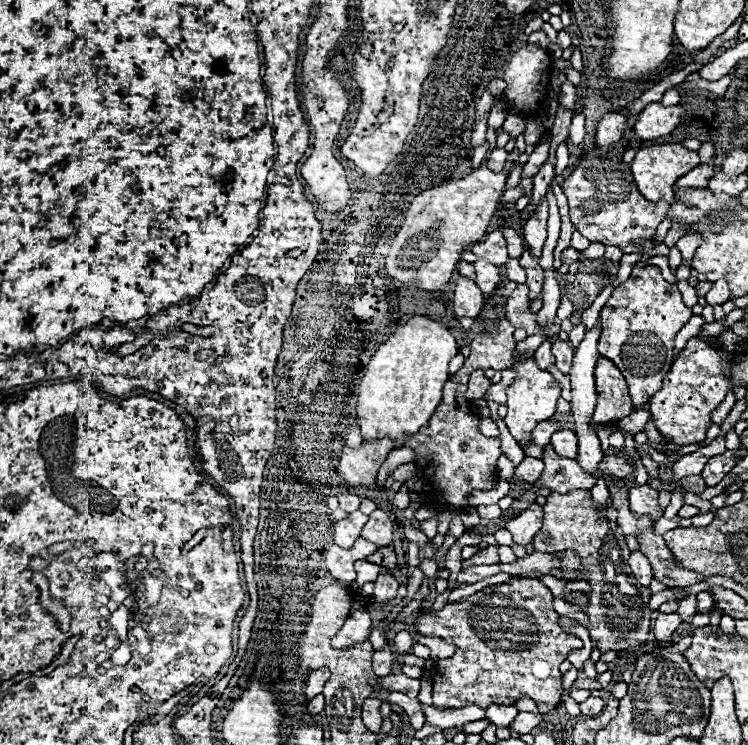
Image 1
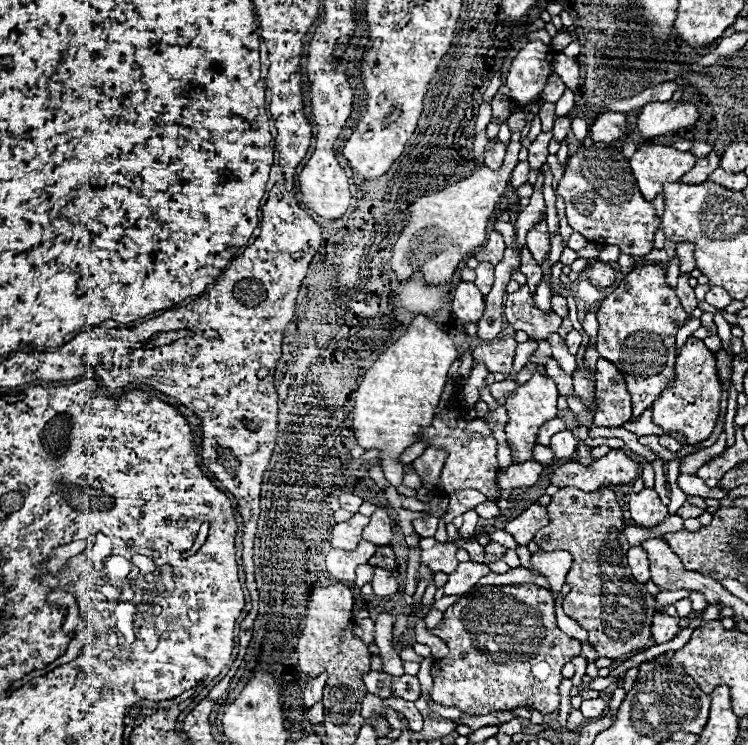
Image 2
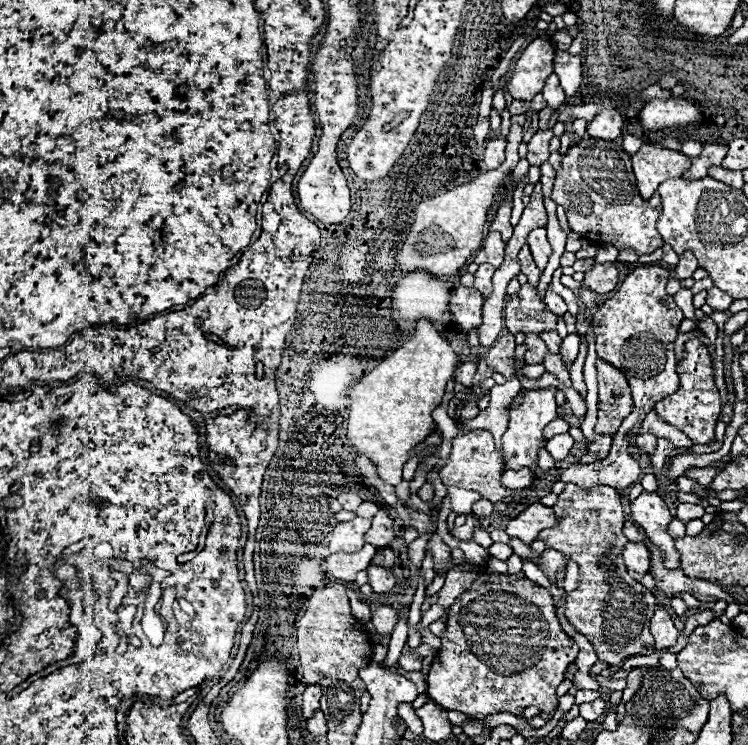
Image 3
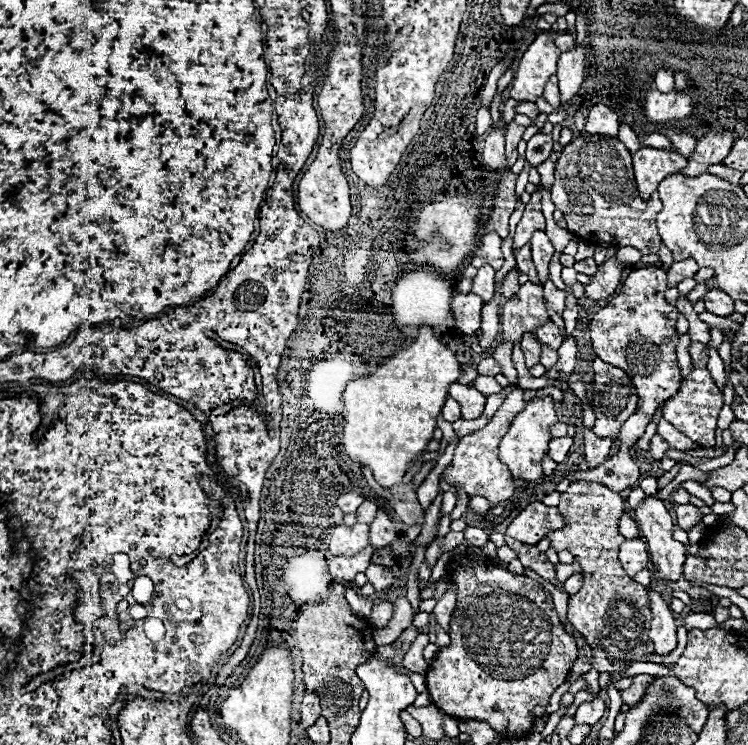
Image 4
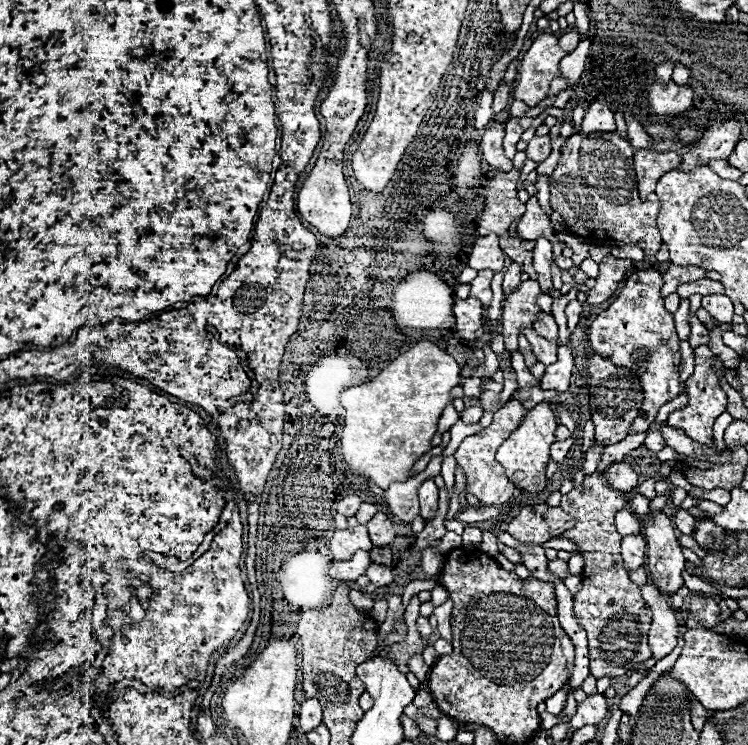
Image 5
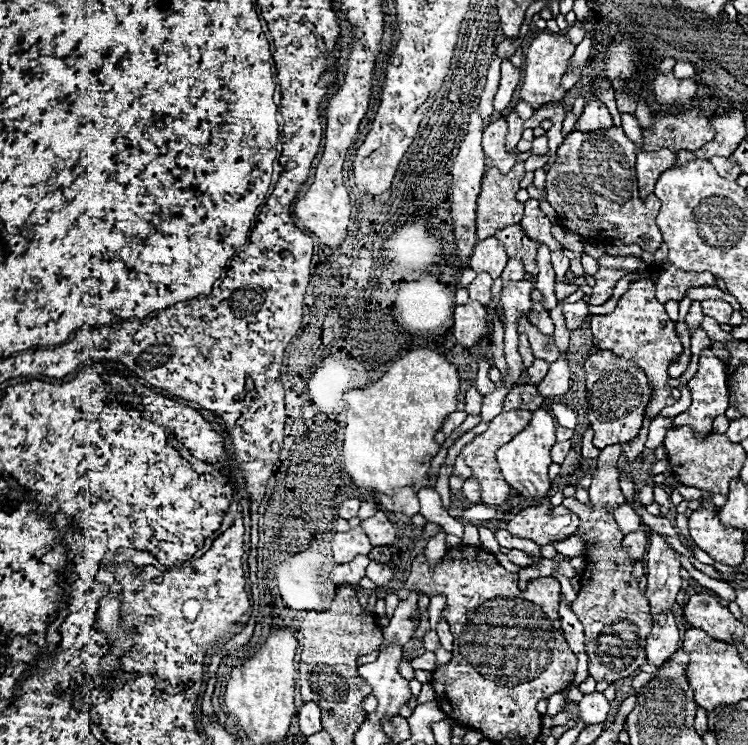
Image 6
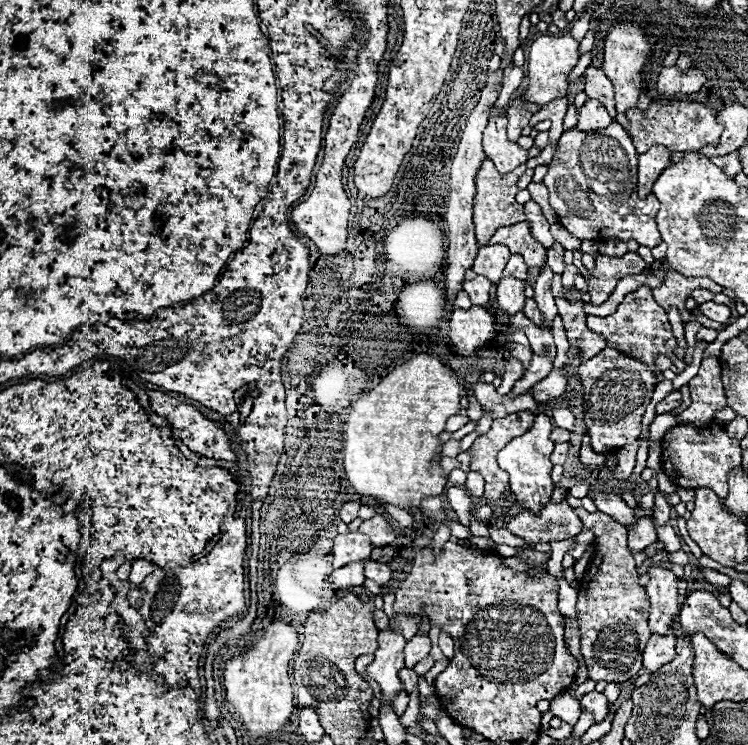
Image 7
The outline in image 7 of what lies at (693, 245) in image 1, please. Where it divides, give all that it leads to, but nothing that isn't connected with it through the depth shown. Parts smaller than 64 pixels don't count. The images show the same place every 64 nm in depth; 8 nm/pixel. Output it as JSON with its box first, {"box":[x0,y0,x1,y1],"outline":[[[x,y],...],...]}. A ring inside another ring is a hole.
{"box":[652,270,722,324],"outline":[[[668,270],[664,284],[660,288],[652,290],[652,294],[654,294],[654,300],[658,302],[658,306],[662,306],[664,310],[678,308],[680,318],[685,324],[691,319],[691,313],[684,306],[684,302],[692,294],[692,290],[696,290],[696,288],[710,290],[712,294],[722,292],[722,286],[718,286],[710,278],[686,278],[686,276],[678,274],[676,270]]]}

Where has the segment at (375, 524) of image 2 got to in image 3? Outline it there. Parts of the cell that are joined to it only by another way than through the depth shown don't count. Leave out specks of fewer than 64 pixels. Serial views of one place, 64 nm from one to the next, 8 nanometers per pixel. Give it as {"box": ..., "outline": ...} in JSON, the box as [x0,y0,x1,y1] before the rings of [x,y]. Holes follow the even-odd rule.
{"box":[366,512,394,548],"outline":[[[378,512],[372,520],[372,528],[366,532],[366,542],[382,548],[382,546],[388,546],[392,540],[394,540],[392,520],[388,518],[386,512]]]}

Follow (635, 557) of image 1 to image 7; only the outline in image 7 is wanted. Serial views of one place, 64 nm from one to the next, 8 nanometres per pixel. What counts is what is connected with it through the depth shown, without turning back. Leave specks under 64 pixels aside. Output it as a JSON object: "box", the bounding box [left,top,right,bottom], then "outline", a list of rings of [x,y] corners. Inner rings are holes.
{"box":[628,516,656,552],"outline":[[[652,516],[640,518],[634,526],[628,528],[628,548],[630,552],[642,552],[646,546],[656,542],[656,526],[652,522]]]}

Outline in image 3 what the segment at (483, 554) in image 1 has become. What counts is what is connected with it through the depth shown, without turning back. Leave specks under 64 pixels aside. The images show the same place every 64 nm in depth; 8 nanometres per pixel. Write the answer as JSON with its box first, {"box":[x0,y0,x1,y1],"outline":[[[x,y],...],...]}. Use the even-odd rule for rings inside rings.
{"box":[488,544,514,562],"outline":[[[492,544],[490,550],[488,550],[488,554],[494,556],[494,558],[498,558],[498,560],[502,560],[502,562],[506,562],[514,552],[512,552],[512,548],[508,544]]]}

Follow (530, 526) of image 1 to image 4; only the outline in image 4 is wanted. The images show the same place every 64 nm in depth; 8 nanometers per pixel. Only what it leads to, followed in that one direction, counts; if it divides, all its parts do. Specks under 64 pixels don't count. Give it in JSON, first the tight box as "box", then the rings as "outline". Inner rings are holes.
{"box":[506,502,566,544],"outline":[[[532,502],[514,518],[506,534],[524,544],[538,544],[546,538],[546,534],[552,534],[562,526],[566,526],[566,520],[558,508],[546,506],[542,502]]]}

